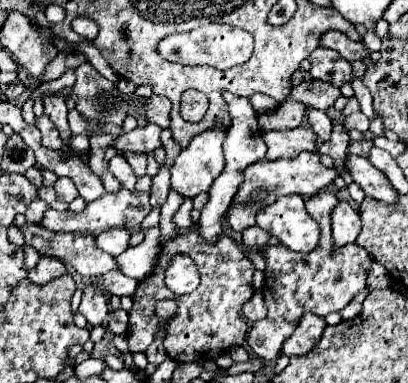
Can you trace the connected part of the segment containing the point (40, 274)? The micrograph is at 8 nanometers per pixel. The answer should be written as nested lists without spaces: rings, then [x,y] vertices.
[[[40,258],[38,264],[28,272],[30,282],[34,284],[48,284],[50,280],[66,274],[66,266],[60,260],[52,260],[52,258]]]

